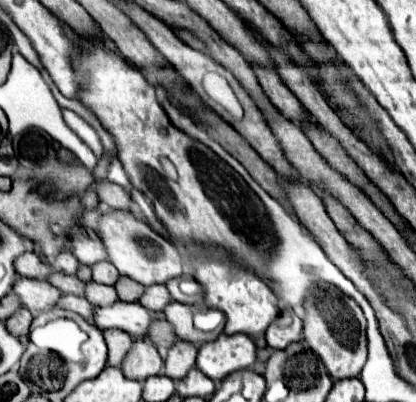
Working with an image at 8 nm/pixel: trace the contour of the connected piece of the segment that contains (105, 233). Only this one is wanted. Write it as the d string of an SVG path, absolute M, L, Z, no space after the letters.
M102 211L96 233L104 241L108 259L114 263L120 275L126 275L142 285L166 283L168 279L182 275L182 257L178 249L168 239L152 231L148 223L136 219L128 211Z

